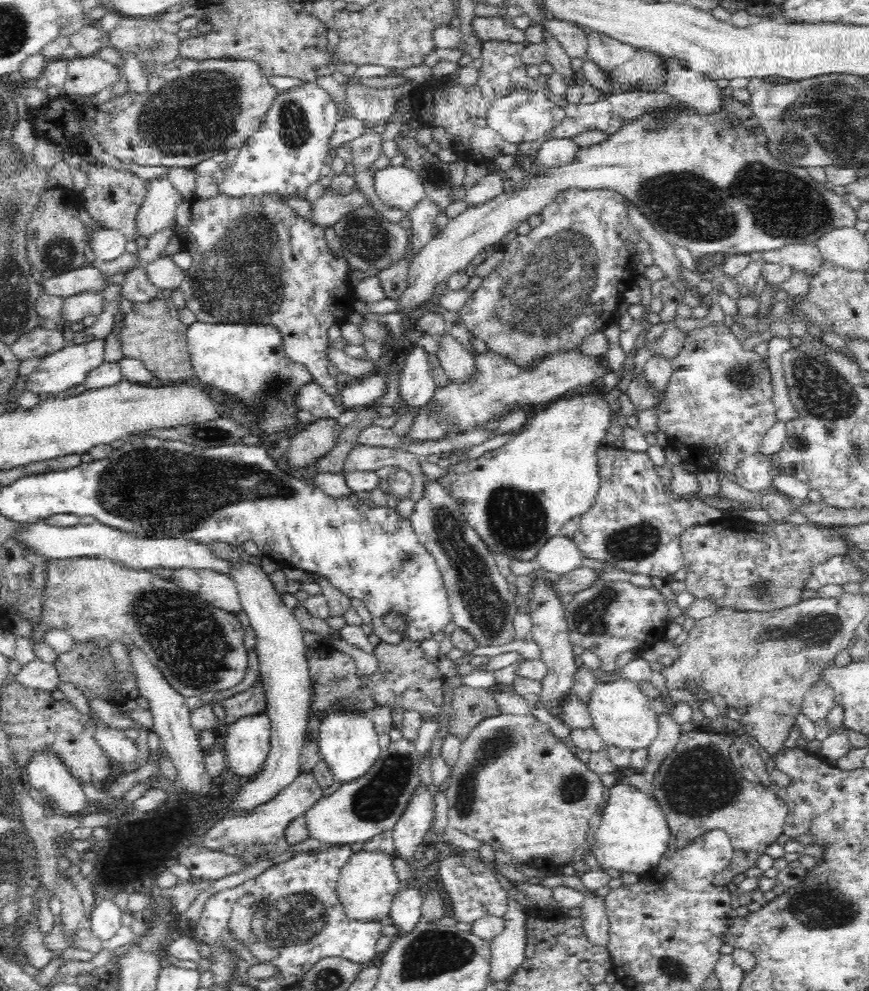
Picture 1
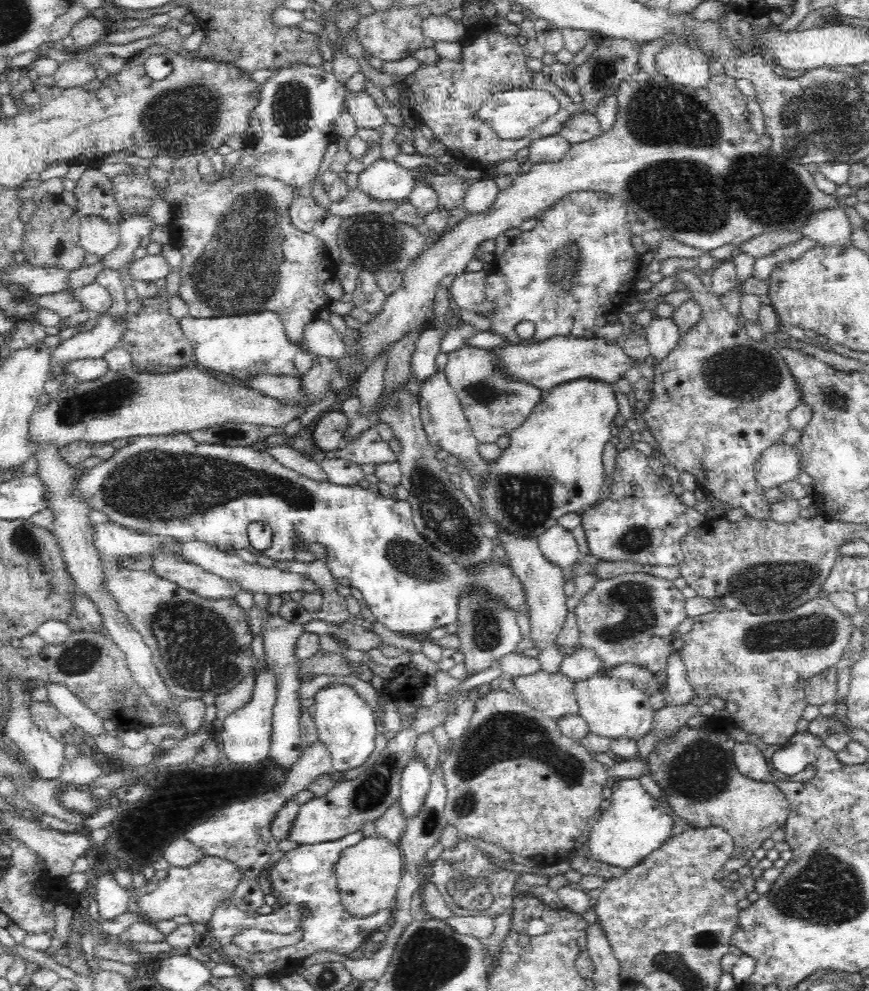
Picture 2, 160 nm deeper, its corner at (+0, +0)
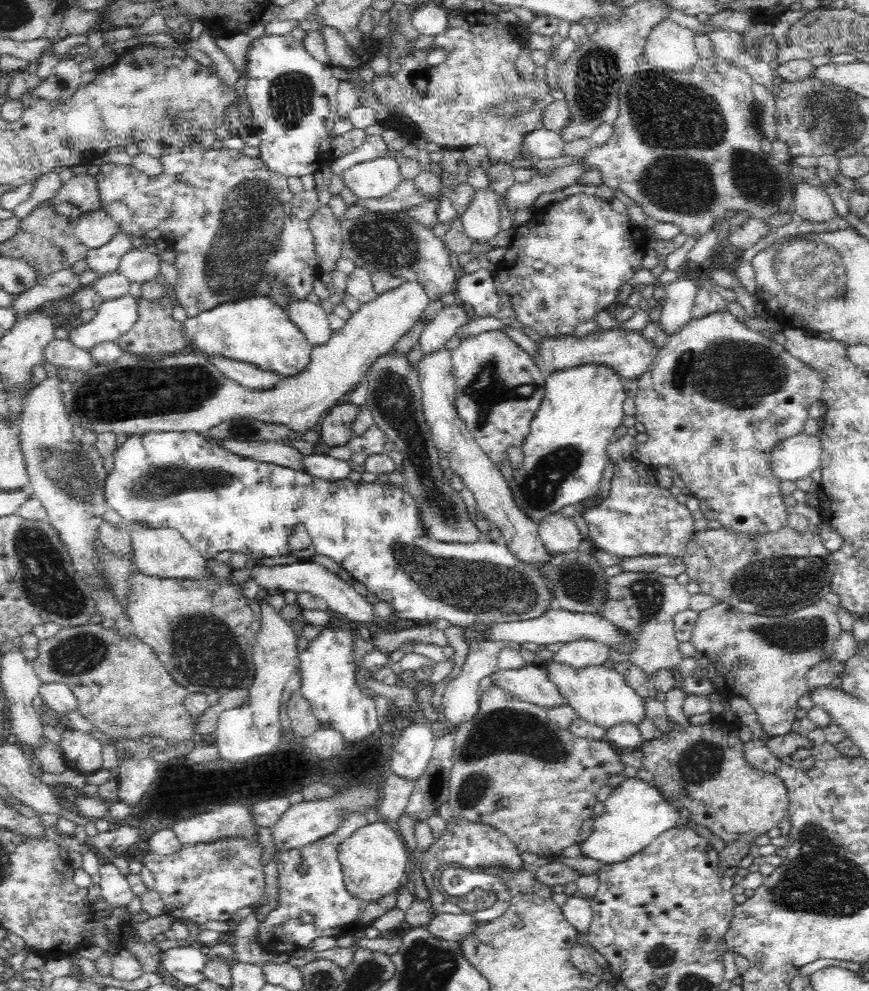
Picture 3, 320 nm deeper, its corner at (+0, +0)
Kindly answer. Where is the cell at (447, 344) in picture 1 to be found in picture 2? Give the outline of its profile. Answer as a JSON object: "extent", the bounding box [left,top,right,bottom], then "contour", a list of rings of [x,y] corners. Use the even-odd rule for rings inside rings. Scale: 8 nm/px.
{"extent":[444,347,544,443],"contour":[[[463,347],[448,354],[448,362],[444,372],[452,391],[460,400],[463,413],[467,416],[473,435],[480,443],[495,443],[500,436],[510,436],[532,414],[534,408],[541,402],[544,394],[538,388],[516,381],[508,381],[501,368],[497,368],[496,357],[490,350]]]}

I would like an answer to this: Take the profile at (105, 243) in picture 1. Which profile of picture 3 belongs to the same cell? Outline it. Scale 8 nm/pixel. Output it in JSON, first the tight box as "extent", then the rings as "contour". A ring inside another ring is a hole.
{"extent":[74,209,119,249],"contour":[[[103,209],[85,213],[76,221],[74,228],[77,239],[88,249],[102,247],[119,231],[114,222]]]}

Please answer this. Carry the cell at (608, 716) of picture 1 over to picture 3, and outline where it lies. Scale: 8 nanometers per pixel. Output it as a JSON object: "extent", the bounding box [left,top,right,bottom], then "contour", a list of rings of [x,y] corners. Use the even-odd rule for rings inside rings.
{"extent":[546,662,647,730],"contour":[[[555,662],[546,665],[548,678],[556,683],[568,705],[576,709],[580,719],[594,724],[604,730],[610,730],[618,724],[633,724],[639,726],[642,720],[647,718],[644,698],[635,691],[635,688],[628,686],[627,680],[616,670],[606,668],[604,665],[590,666],[574,670],[564,664]]]}

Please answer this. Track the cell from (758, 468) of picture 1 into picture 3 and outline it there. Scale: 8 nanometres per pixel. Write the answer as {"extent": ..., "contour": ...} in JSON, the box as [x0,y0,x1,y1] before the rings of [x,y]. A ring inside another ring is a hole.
{"extent":[770,433,821,482],"contour":[[[798,433],[782,440],[770,452],[770,473],[780,482],[806,478],[820,466],[821,448],[816,436]]]}

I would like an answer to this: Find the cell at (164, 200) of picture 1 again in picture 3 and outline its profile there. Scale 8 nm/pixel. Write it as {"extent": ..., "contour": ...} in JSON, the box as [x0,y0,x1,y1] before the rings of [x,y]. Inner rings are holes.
{"extent":[85,230,133,276],"contour":[[[119,230],[116,236],[102,247],[88,250],[85,257],[88,267],[94,269],[99,276],[118,271],[120,260],[133,248],[133,237],[130,233]]]}

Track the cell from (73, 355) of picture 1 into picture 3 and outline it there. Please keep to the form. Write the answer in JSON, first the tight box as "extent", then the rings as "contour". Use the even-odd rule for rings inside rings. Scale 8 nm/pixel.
{"extent":[67,293,137,351],"contour":[[[130,293],[116,300],[103,302],[97,310],[91,322],[69,331],[67,340],[72,347],[92,351],[100,344],[117,343],[137,322],[136,297]]]}

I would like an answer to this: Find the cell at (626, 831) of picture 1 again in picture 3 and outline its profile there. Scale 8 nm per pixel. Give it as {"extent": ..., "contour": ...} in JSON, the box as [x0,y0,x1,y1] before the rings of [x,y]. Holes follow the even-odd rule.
{"extent":[579,777,684,864],"contour":[[[628,777],[612,789],[604,801],[604,813],[594,817],[592,833],[579,844],[581,855],[604,864],[619,864],[644,851],[657,837],[684,822],[676,804],[672,807],[666,799],[653,785],[638,777]]]}

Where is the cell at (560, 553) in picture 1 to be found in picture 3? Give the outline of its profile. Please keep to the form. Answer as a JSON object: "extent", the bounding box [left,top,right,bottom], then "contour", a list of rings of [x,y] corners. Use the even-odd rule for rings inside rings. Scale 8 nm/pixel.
{"extent":[538,512,582,556],"contour":[[[560,512],[548,516],[538,525],[539,537],[551,556],[562,556],[577,550],[582,542],[576,524]]]}

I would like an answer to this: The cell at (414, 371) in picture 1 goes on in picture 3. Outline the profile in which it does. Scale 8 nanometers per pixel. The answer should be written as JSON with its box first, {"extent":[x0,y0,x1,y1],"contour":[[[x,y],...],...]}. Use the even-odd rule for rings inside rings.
{"extent":[418,303,470,358],"contour":[[[457,303],[445,306],[421,333],[418,348],[420,348],[423,358],[444,351],[446,344],[456,334],[456,330],[462,327],[462,324],[466,324],[470,317],[464,306]]]}

